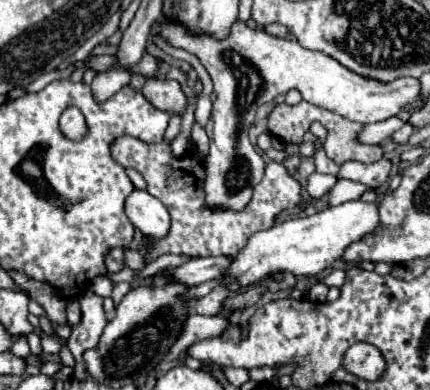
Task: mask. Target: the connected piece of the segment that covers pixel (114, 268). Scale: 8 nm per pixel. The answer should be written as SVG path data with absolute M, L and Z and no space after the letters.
M112 249L106 257L106 267L110 273L118 273L124 269L124 251L122 249Z

